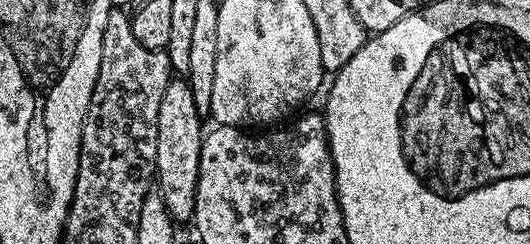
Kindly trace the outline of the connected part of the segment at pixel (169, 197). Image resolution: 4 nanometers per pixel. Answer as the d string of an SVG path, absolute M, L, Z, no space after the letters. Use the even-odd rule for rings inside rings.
M184 78L171 79L164 90L164 98L160 98L160 114L156 118L156 192L162 197L170 219L175 222L193 221L194 203L196 202L196 186L200 170L200 150L202 149L203 113L196 106L196 98L192 98L190 83Z

